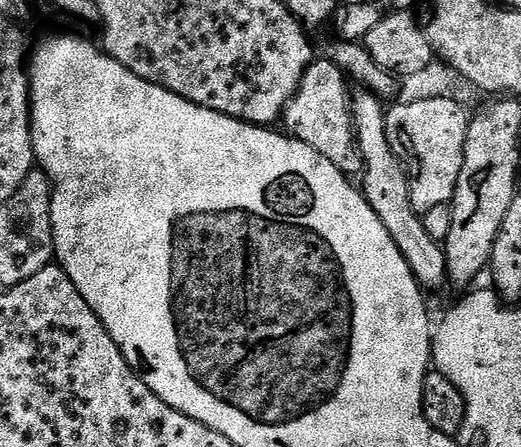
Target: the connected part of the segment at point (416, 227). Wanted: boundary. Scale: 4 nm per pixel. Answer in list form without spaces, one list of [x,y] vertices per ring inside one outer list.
[[[360,90],[357,93],[352,96],[352,125],[356,128],[357,149],[364,160],[364,197],[374,214],[378,214],[382,226],[386,226],[390,238],[394,238],[394,246],[398,246],[402,258],[406,258],[406,266],[410,266],[421,289],[440,288],[448,280],[448,257],[443,243],[426,234],[423,215],[416,212],[410,202],[410,186],[404,167],[386,138],[385,105],[380,105],[383,104],[381,97],[370,91]]]

